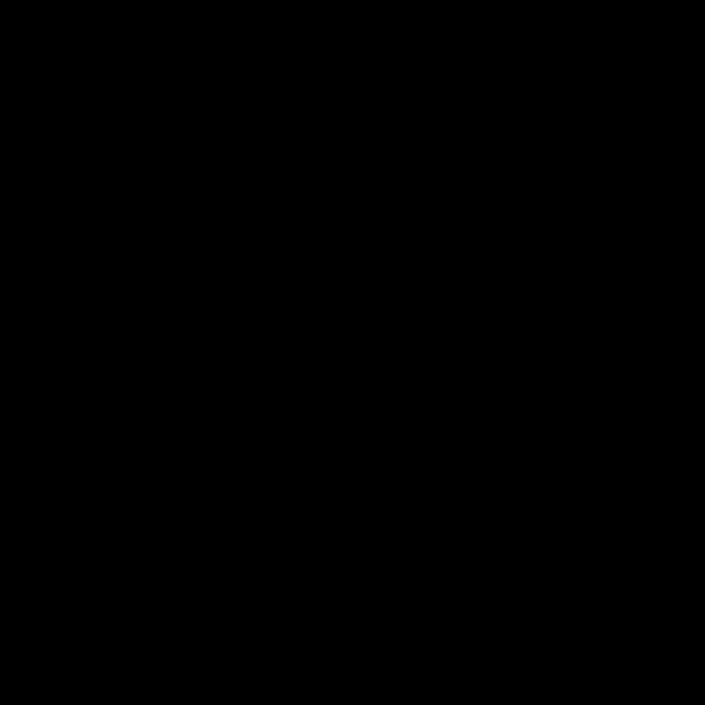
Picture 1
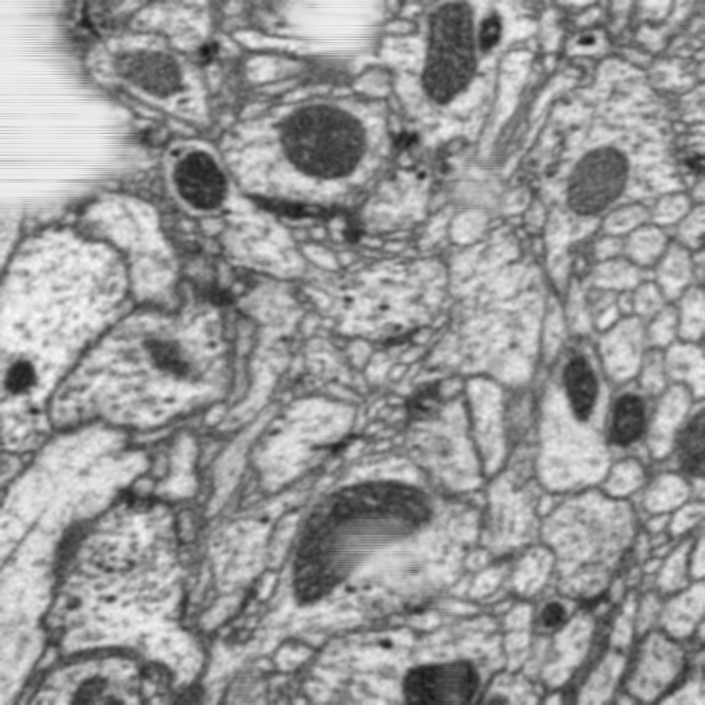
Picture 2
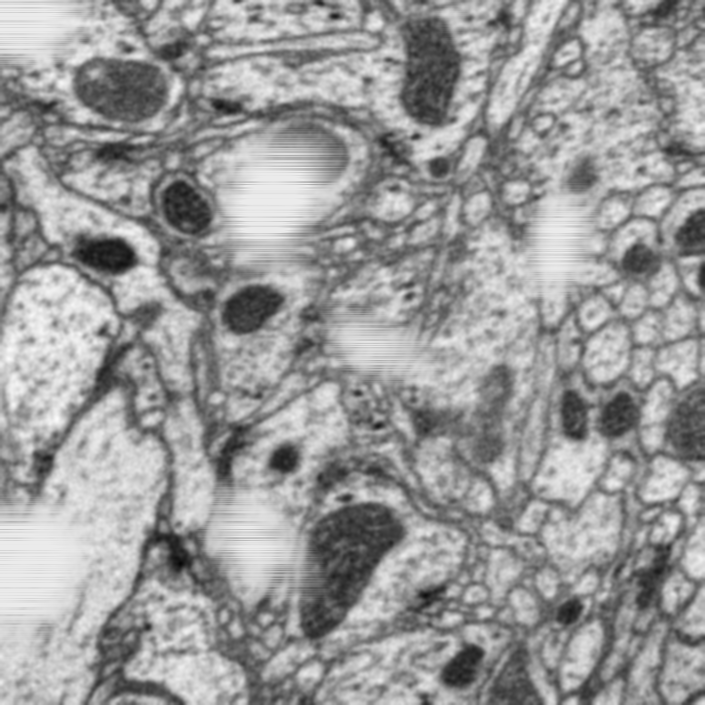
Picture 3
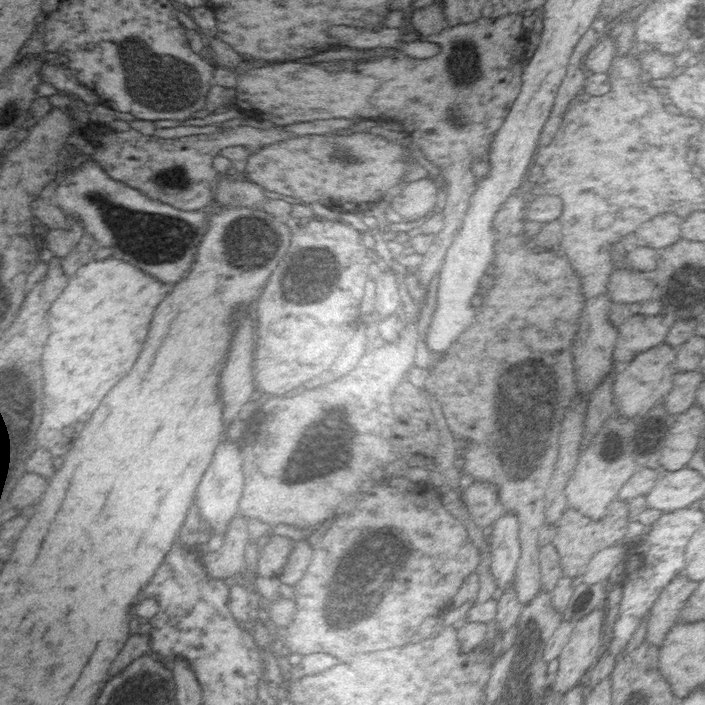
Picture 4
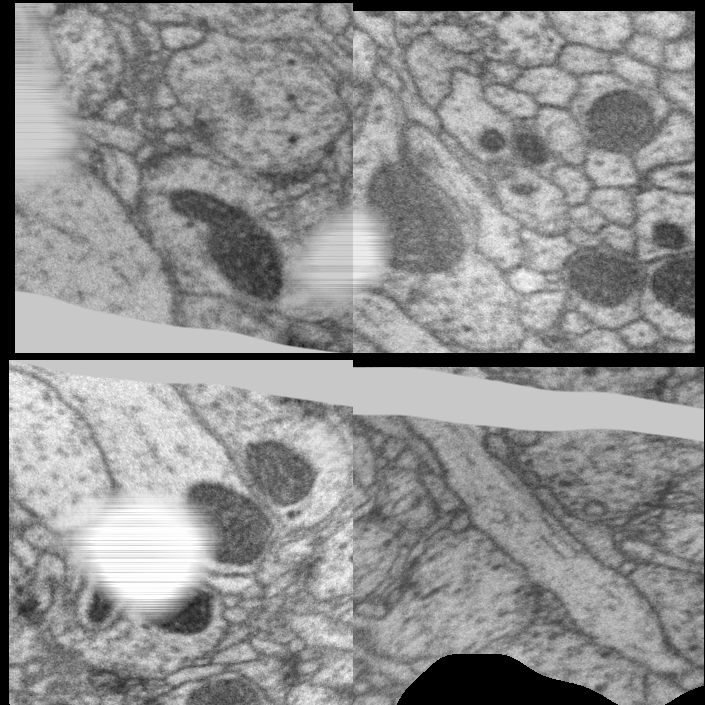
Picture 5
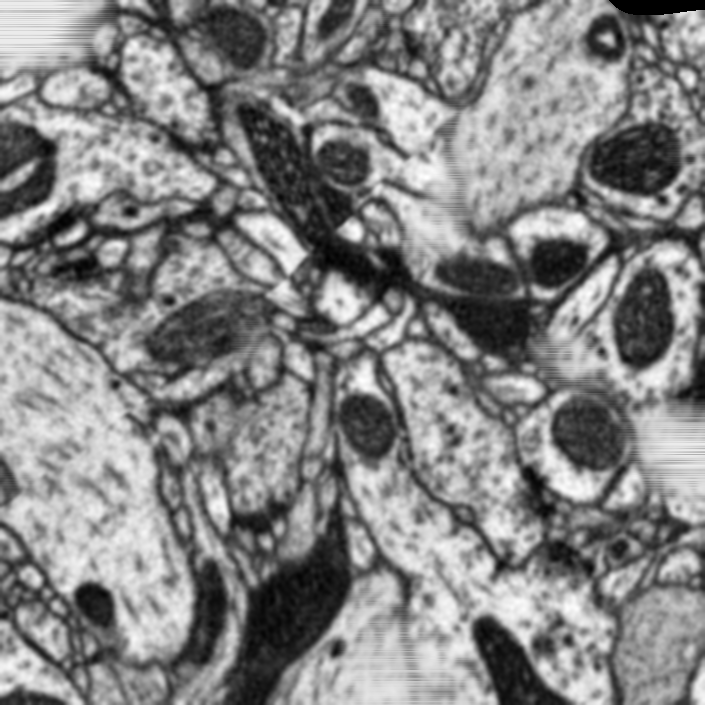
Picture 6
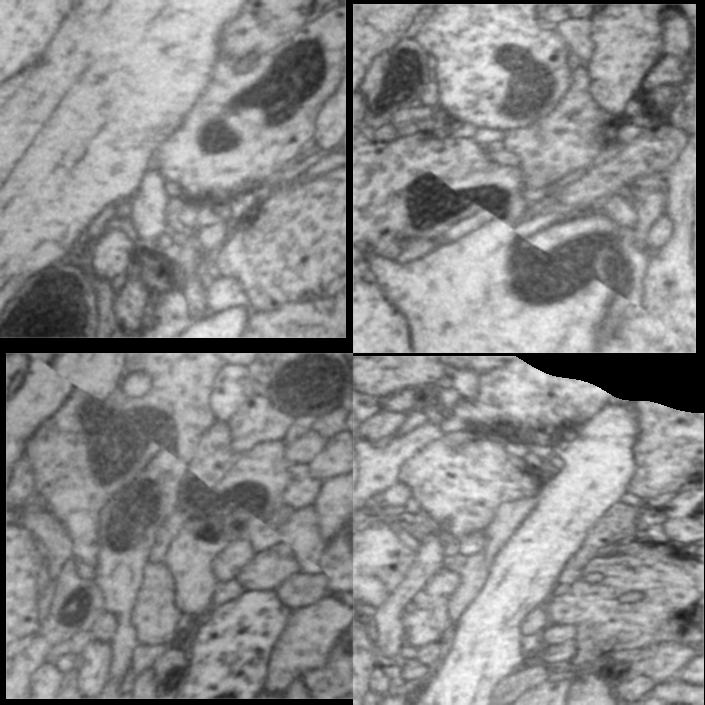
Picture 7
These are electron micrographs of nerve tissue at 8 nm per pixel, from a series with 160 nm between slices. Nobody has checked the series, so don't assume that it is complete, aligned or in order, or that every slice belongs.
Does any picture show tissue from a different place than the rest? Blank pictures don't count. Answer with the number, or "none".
6

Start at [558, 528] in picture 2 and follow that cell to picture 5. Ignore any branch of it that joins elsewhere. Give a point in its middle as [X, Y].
[429, 64]

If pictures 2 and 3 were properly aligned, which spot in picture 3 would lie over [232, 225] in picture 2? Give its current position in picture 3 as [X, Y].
[220, 247]

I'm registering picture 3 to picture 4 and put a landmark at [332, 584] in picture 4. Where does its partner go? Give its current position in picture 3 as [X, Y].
[305, 588]

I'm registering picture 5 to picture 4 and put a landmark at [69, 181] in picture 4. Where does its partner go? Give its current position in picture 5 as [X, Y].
[88, 640]

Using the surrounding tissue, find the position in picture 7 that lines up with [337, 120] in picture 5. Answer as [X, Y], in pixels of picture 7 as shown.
[40, 560]

